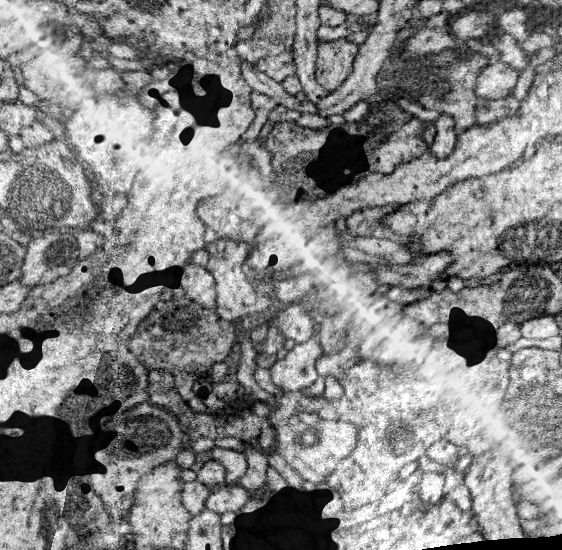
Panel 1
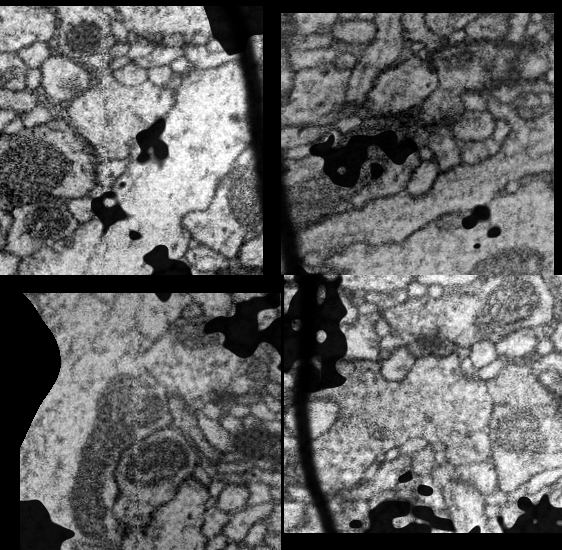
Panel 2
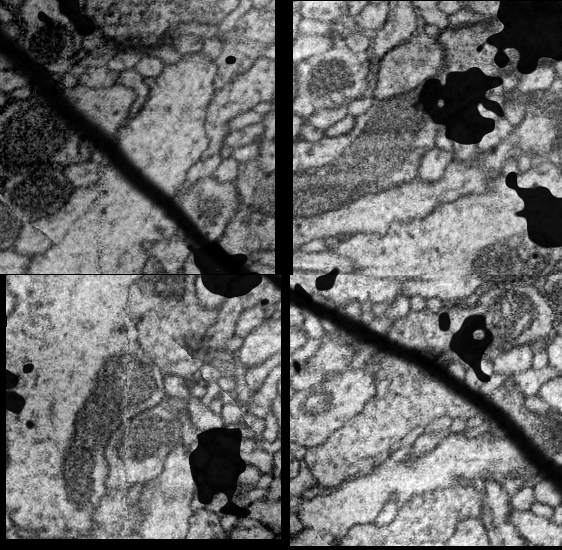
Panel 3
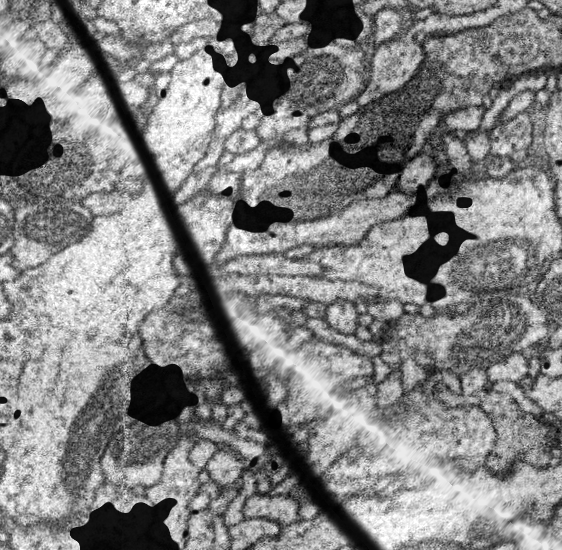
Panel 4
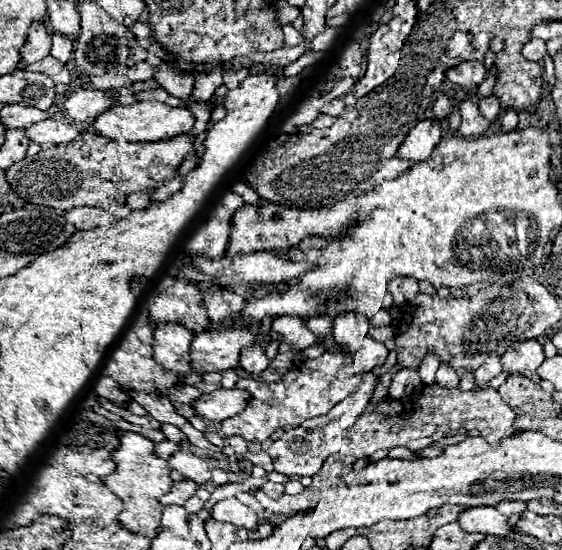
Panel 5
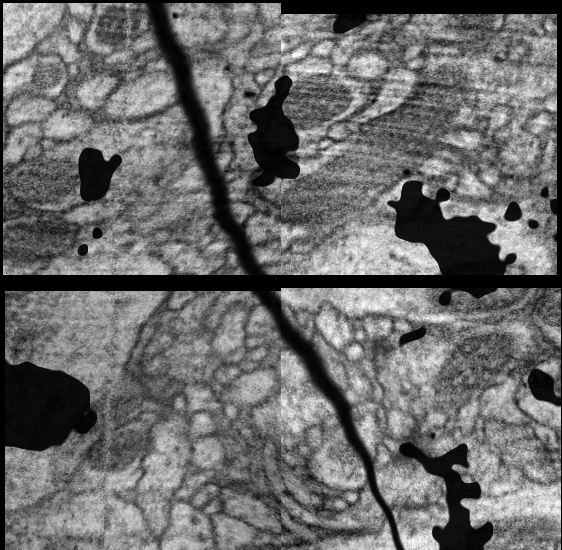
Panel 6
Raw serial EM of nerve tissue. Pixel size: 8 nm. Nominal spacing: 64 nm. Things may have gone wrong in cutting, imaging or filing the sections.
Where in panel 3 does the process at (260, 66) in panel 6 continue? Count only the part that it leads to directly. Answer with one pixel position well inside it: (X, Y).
(306, 27)

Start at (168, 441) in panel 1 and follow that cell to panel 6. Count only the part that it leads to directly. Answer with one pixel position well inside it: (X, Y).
(113, 461)

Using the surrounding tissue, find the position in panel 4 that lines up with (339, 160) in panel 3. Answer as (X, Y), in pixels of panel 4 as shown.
(324, 166)

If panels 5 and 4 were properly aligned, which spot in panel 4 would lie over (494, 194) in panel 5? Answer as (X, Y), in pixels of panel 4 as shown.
(488, 228)

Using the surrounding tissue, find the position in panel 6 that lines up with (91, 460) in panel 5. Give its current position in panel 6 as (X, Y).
(125, 474)

